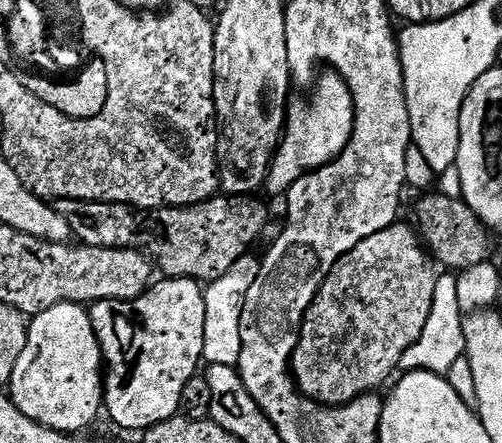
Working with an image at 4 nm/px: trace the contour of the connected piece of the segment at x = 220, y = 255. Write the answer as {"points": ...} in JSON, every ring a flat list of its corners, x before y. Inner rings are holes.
{"points":[[227,195,209,199,205,203,194,203,191,207,158,209,136,209,126,203,94,203,84,199,60,199,57,206,61,217,69,221,69,229,73,229,75,239,82,246,141,251,158,270,159,267,163,270,166,278,193,279,200,285,225,277,235,262,258,244,261,229,265,229,269,222,266,205,255,195]]}

